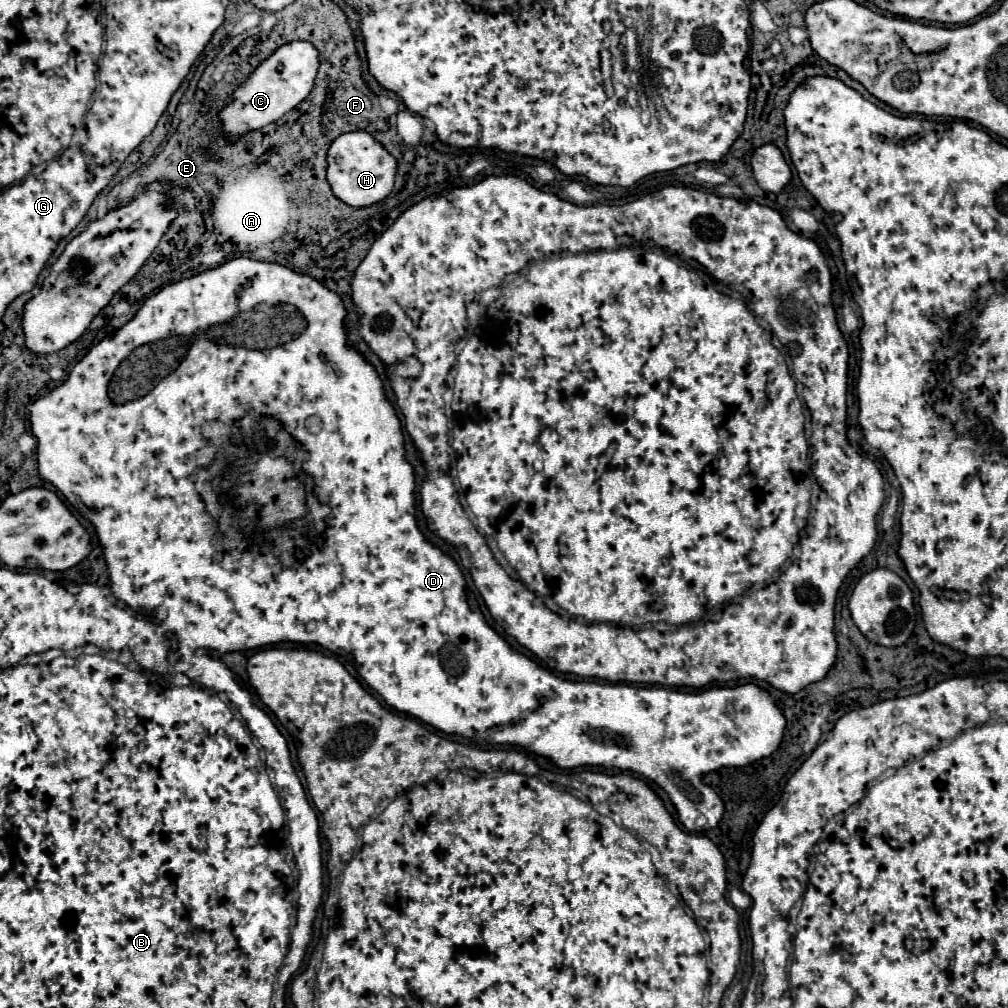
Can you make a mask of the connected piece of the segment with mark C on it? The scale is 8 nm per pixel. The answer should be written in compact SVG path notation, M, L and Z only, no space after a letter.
M296 40L280 46L268 60L264 60L252 76L234 92L232 104L228 104L220 118L230 138L240 138L250 130L258 130L270 122L276 122L286 112L296 108L312 90L320 66L320 54L312 42Z

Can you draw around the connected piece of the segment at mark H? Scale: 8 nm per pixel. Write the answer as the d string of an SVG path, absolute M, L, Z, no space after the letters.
M364 130L340 134L328 150L328 182L334 196L348 206L362 208L384 200L394 188L396 168L396 158L382 146L382 142L378 142L376 138L372 138L372 134Z

